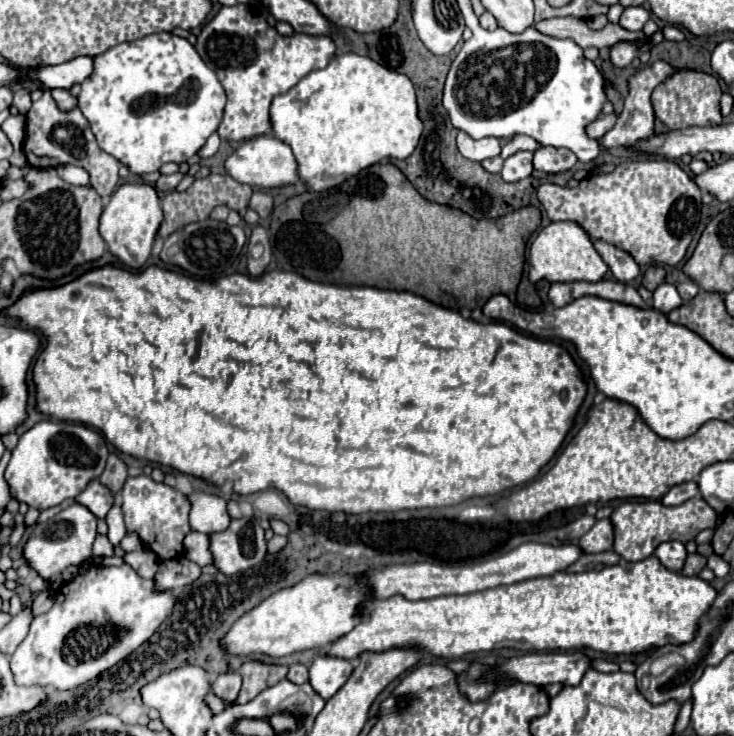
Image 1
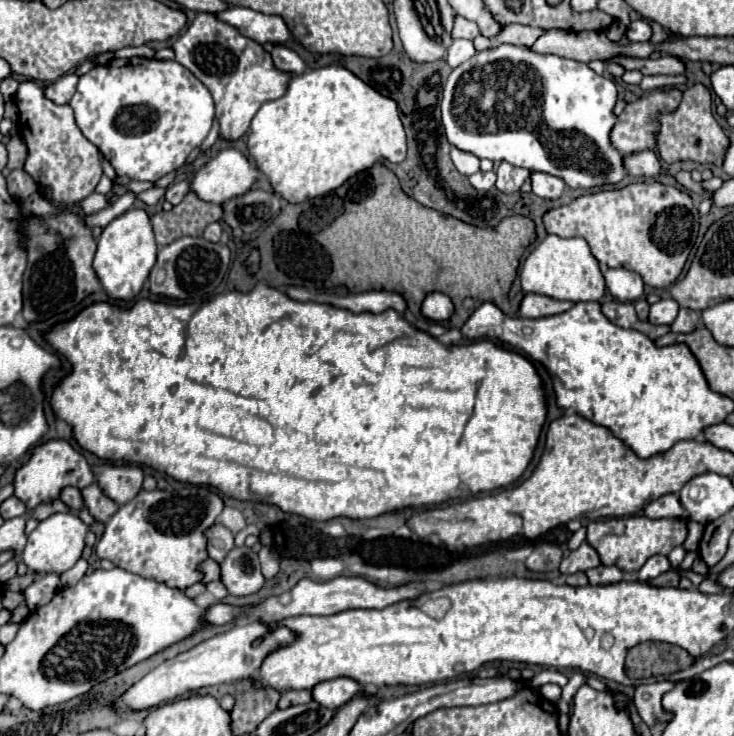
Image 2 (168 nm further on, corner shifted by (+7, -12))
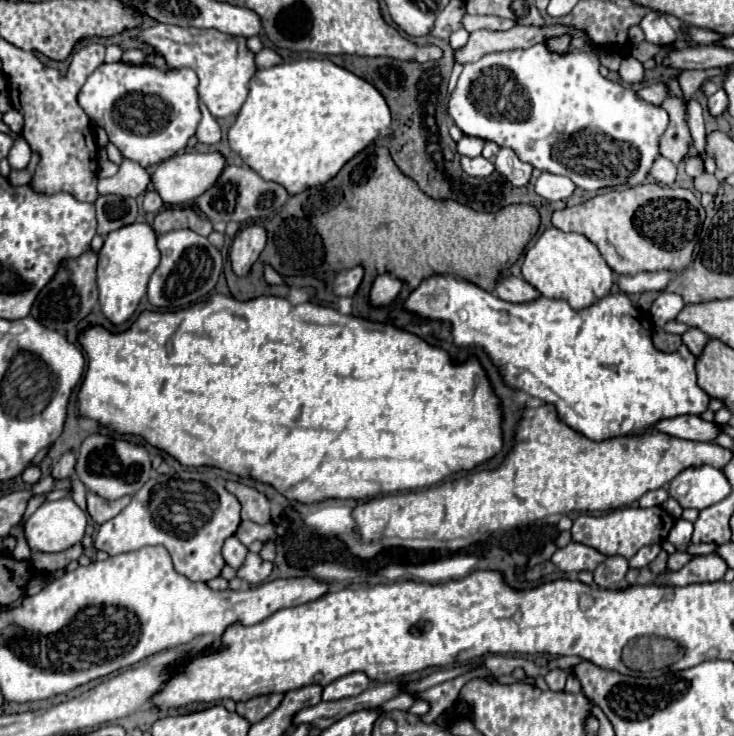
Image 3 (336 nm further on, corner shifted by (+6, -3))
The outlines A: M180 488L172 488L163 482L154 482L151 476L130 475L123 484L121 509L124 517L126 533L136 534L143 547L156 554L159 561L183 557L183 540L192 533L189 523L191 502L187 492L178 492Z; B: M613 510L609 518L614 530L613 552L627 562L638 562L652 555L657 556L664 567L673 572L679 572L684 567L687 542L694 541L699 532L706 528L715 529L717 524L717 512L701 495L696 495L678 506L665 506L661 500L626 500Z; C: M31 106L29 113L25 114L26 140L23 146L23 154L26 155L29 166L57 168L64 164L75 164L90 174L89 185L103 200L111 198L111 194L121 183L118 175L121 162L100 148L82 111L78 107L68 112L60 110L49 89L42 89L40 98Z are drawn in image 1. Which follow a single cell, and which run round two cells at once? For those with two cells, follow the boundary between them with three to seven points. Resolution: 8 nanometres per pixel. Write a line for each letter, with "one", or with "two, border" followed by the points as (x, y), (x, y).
A: one
B: two, border (684, 545), (677, 540), (664, 541), (656, 547), (653, 555)
C: one

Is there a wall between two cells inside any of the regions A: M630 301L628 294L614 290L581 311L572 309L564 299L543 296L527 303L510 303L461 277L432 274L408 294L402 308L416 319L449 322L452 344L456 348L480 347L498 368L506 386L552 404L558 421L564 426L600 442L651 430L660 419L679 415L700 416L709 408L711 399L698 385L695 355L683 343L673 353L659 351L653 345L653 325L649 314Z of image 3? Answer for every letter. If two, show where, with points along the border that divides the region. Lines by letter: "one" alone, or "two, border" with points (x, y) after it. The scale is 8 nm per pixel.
A: one

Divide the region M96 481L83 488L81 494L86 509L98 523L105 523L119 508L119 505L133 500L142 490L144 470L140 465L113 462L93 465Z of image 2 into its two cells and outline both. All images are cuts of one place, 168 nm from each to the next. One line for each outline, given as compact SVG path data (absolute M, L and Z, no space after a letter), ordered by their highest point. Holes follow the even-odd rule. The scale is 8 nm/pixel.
M107 462L102 465L93 465L92 469L93 473L97 474L96 482L99 483L103 492L117 504L126 504L142 490L144 470L140 465Z
M96 481L83 488L81 494L83 500L85 500L86 509L89 510L89 513L95 517L98 523L107 522L117 512L120 505L111 500Z

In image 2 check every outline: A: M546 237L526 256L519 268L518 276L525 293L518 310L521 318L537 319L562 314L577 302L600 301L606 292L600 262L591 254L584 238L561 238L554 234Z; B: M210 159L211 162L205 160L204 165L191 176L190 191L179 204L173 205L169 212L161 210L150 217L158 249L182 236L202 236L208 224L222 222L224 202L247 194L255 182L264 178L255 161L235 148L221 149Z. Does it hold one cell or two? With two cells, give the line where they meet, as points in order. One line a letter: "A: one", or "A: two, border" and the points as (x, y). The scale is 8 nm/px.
A: two, border (525, 293), (542, 293), (556, 299), (568, 299), (576, 302)
B: two, border (190, 191), (194, 191), (205, 201), (212, 201), (221, 205)

